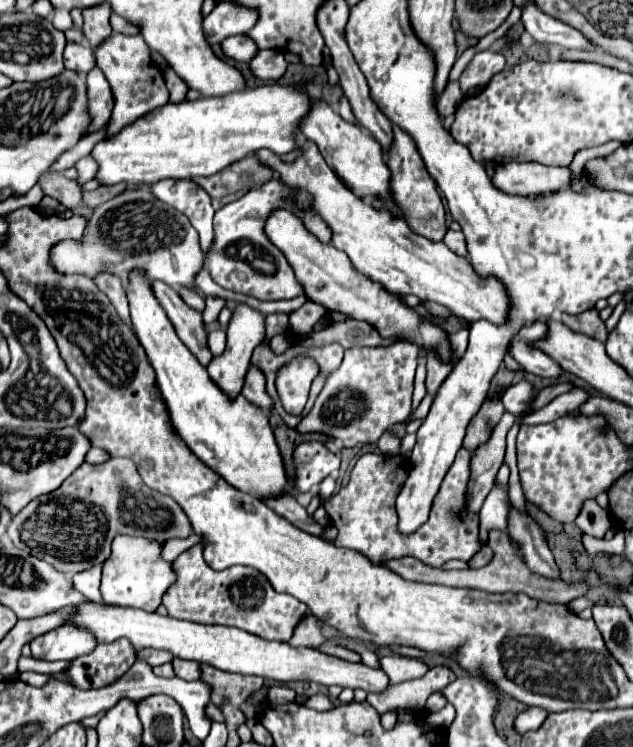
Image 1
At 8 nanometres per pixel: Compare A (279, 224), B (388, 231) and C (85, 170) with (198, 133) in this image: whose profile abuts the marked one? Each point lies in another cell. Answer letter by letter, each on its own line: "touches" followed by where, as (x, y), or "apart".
A: apart
B: touches (269, 150)
C: touches (96, 163)

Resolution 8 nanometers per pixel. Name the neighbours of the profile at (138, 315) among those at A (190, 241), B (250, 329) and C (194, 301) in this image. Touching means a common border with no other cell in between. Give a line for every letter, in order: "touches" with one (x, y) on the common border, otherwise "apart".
A: touches (139, 268)
B: touches (220, 388)
C: apart

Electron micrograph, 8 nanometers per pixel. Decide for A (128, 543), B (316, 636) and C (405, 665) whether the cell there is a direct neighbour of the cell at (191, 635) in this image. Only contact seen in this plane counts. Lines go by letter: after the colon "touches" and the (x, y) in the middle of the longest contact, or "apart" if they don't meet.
A: touches (129, 607)
B: touches (301, 646)
C: touches (385, 675)

